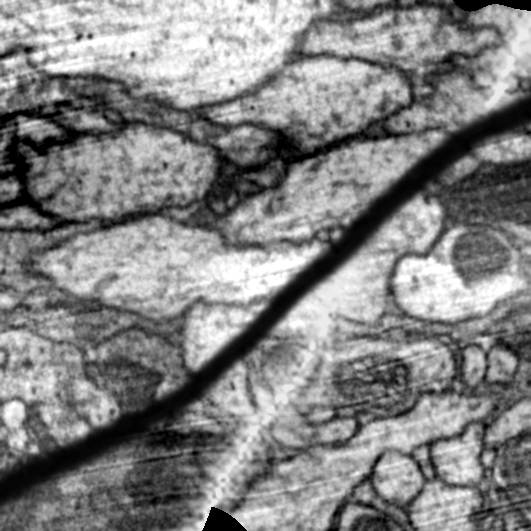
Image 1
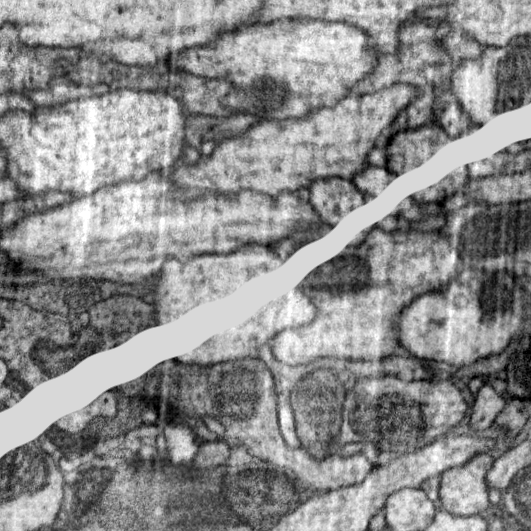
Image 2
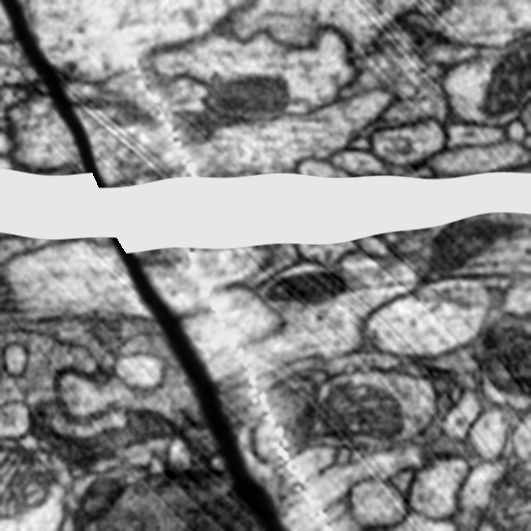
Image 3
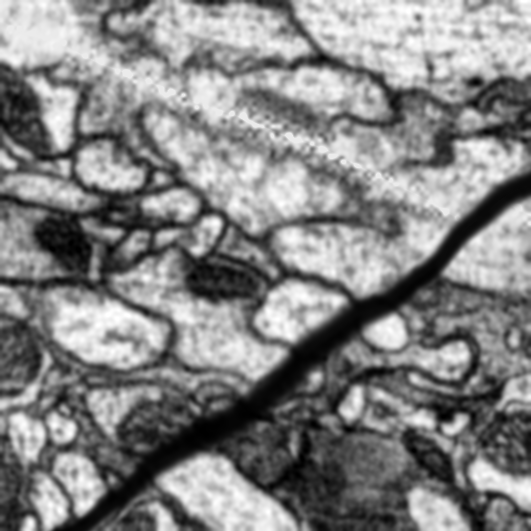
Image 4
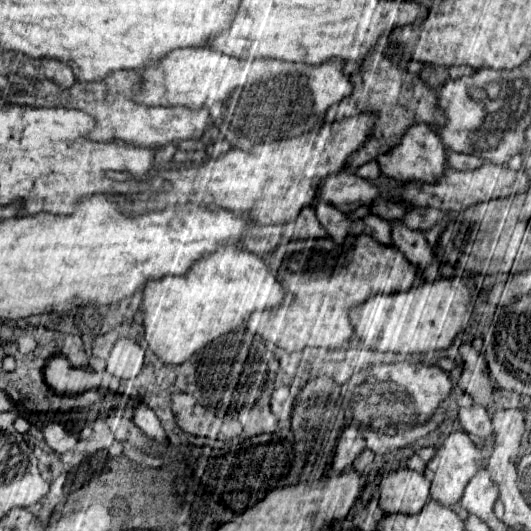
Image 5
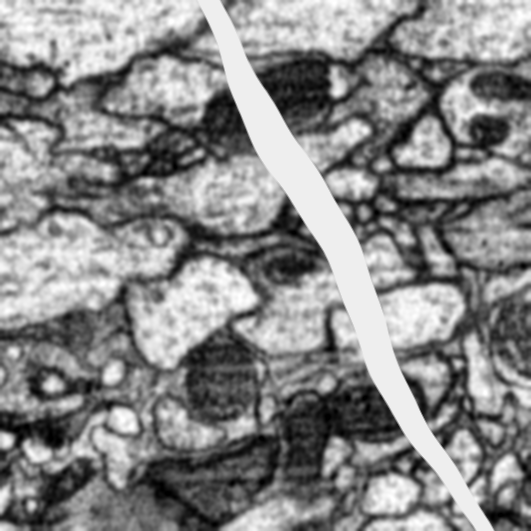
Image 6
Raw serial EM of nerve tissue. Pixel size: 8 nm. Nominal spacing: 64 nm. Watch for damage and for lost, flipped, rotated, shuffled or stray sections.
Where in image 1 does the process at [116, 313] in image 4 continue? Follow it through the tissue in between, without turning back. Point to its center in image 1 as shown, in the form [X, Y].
[474, 268]

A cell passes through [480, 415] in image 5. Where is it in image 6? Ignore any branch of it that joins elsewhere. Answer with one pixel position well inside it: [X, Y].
[493, 430]

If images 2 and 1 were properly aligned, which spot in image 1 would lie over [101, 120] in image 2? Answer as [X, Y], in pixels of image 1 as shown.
[113, 154]

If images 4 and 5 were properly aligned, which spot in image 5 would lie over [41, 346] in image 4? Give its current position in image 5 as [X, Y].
[494, 332]

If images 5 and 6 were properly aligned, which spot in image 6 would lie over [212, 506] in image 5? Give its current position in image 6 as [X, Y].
[194, 516]

